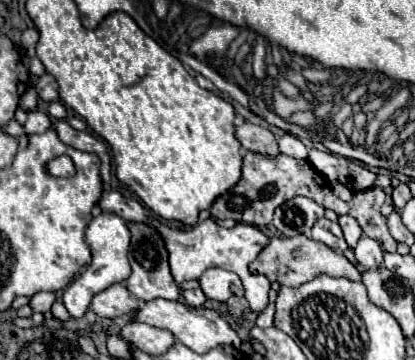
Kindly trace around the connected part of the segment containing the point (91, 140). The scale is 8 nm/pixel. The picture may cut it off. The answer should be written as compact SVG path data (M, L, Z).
M57 120L55 130L57 130L61 142L65 142L71 148L77 148L77 150L83 150L83 152L93 152L97 156L107 152L107 144L103 140L95 138L89 132L79 132L79 130L71 128L65 120Z

